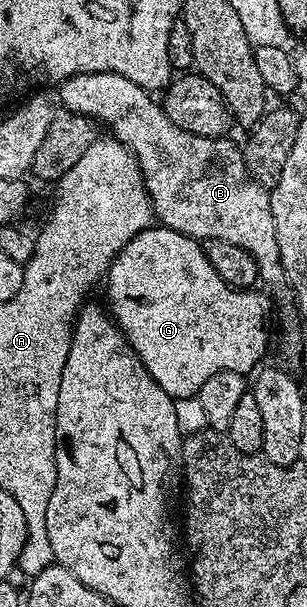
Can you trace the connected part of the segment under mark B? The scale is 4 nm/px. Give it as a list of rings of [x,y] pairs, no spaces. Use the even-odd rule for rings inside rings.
[[[82,72],[79,76],[62,81],[57,92],[65,111],[73,112],[75,116],[88,116],[99,125],[106,124],[110,131],[107,133],[125,144],[138,157],[142,179],[146,181],[146,193],[150,195],[150,207],[162,228],[171,228],[185,236],[193,236],[199,242],[233,242],[254,259],[261,283],[281,285],[285,281],[286,271],[282,269],[280,262],[280,246],[276,246],[276,226],[272,222],[270,192],[250,177],[237,143],[234,145],[230,138],[201,136],[180,130],[180,126],[173,124],[168,114],[164,114],[161,103],[151,93],[136,86],[136,82],[128,82],[128,78],[120,74]]]

